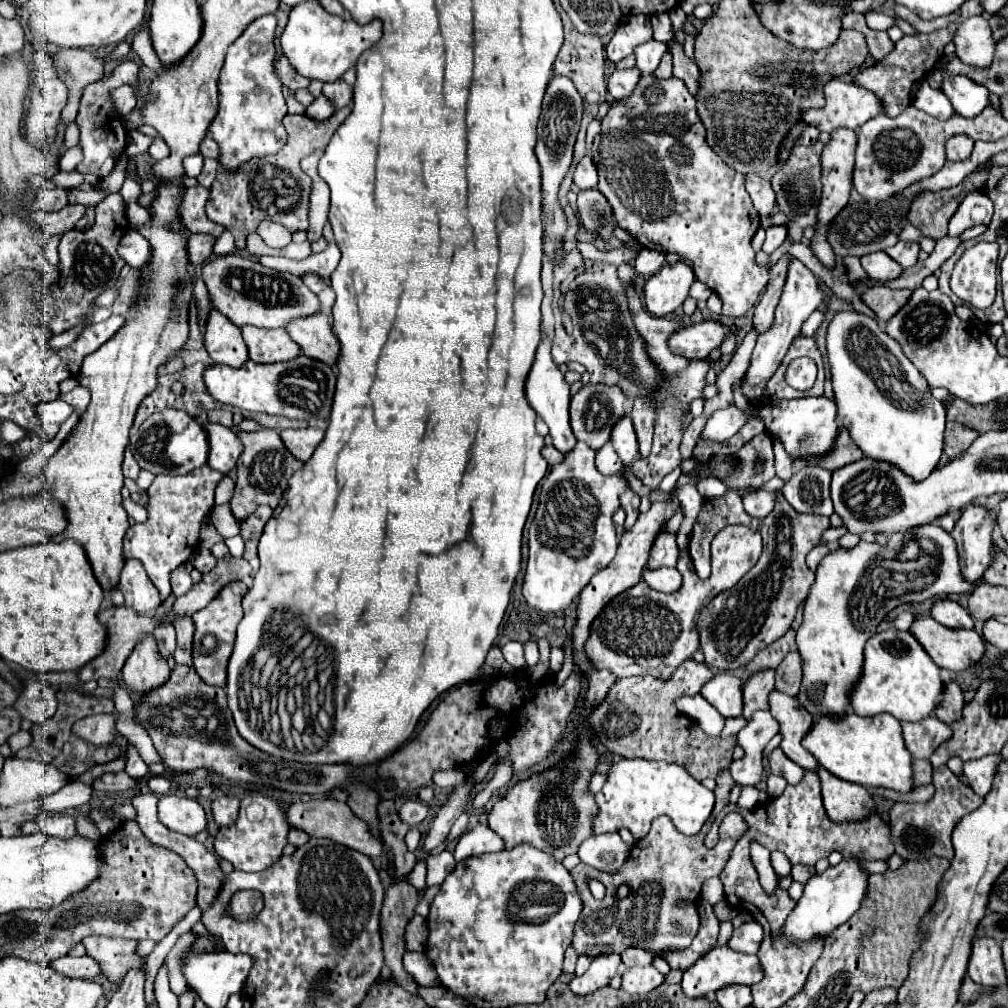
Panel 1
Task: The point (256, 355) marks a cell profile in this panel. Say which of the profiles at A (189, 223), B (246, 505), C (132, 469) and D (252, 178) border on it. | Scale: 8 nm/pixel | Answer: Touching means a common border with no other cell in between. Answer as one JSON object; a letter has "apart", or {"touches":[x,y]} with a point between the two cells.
{"A":"apart","B":"apart","C":"apart","D":"apart"}

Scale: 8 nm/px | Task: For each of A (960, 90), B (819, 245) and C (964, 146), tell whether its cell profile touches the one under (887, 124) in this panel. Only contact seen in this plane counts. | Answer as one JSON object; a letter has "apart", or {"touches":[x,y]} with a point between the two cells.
{"A":{"touches":[974,116]},"B":{"touches":[854,158]},"C":{"touches":[961,134]}}

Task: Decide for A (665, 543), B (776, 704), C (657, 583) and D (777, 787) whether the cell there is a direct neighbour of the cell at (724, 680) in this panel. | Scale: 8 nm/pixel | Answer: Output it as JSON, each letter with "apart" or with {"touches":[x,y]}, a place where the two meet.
{"A":"apart","B":"apart","C":"apart","D":"apart"}

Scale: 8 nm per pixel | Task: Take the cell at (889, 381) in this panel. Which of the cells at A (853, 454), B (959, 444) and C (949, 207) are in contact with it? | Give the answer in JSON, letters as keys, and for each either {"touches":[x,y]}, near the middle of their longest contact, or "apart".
{"A":{"touches":[853,440]},"B":{"touches":[943,436]},"C":"apart"}

